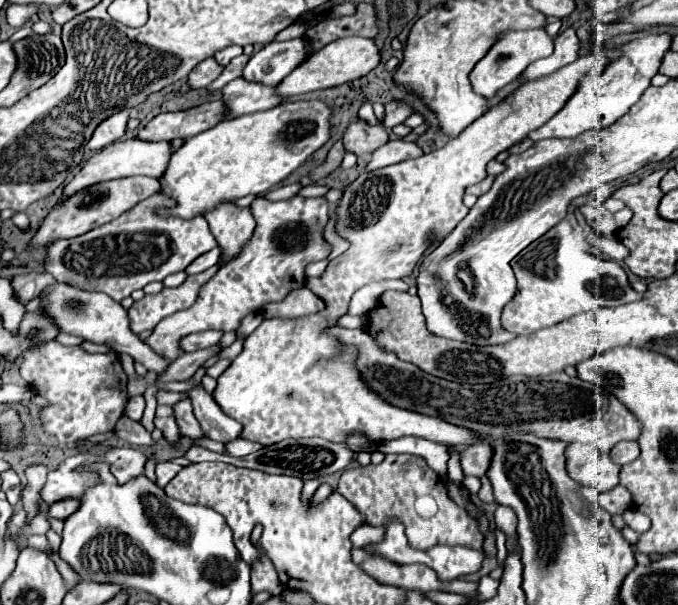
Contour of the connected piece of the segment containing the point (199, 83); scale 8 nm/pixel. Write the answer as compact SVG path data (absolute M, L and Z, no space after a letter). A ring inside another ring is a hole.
M209 57L209 59L201 61L201 63L189 73L189 85L191 85L193 89L207 87L207 85L211 85L211 83L221 75L221 71L223 71L223 67L221 67L213 57Z

